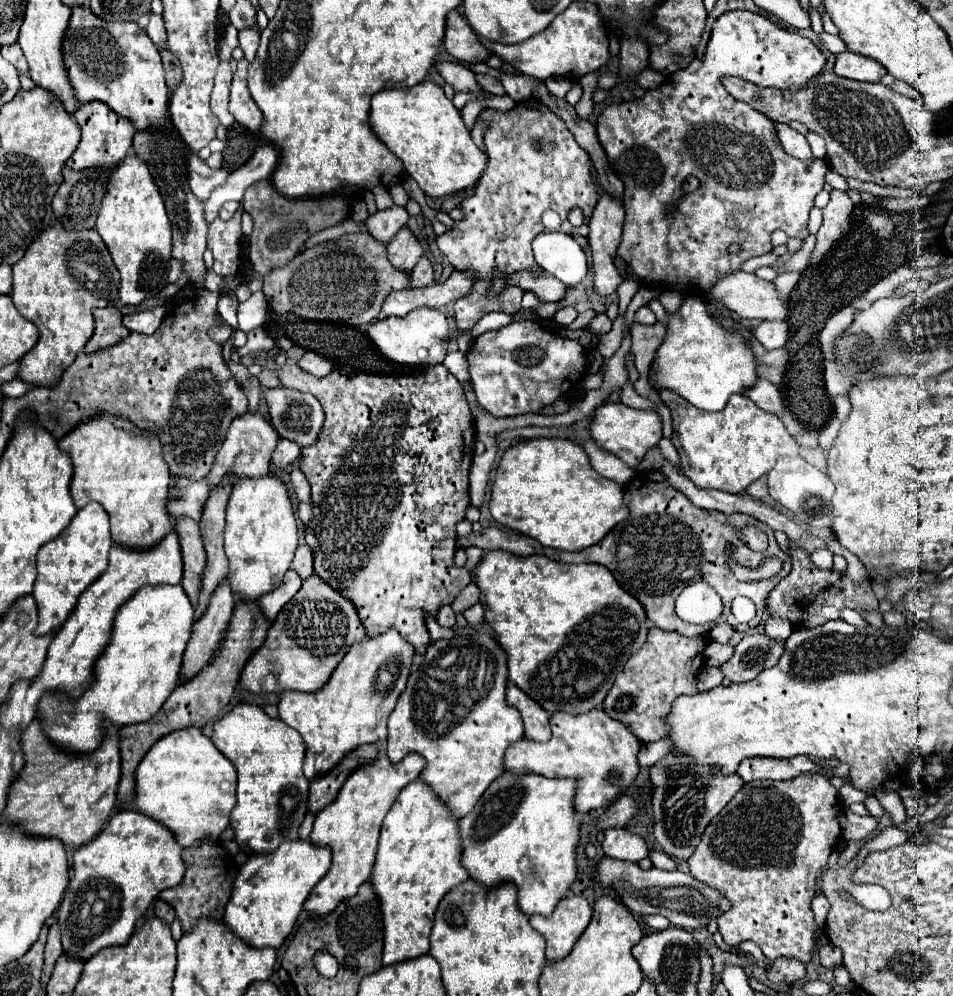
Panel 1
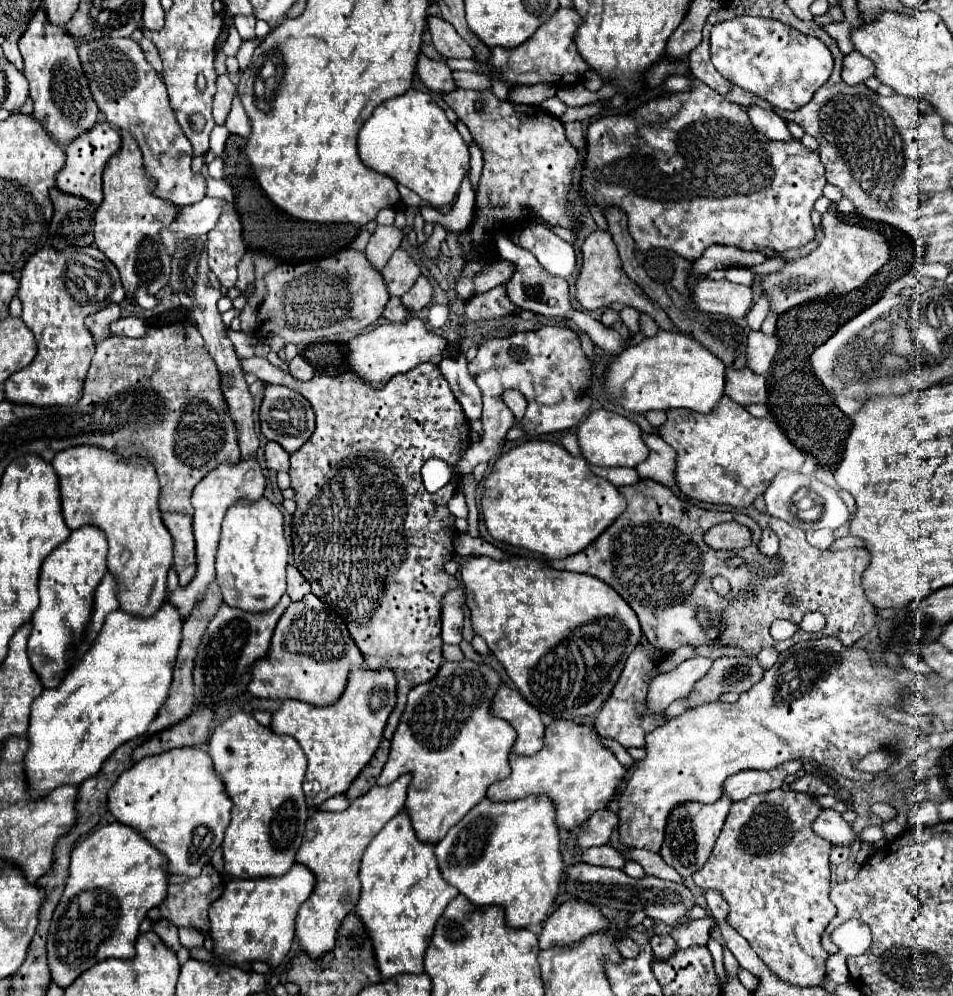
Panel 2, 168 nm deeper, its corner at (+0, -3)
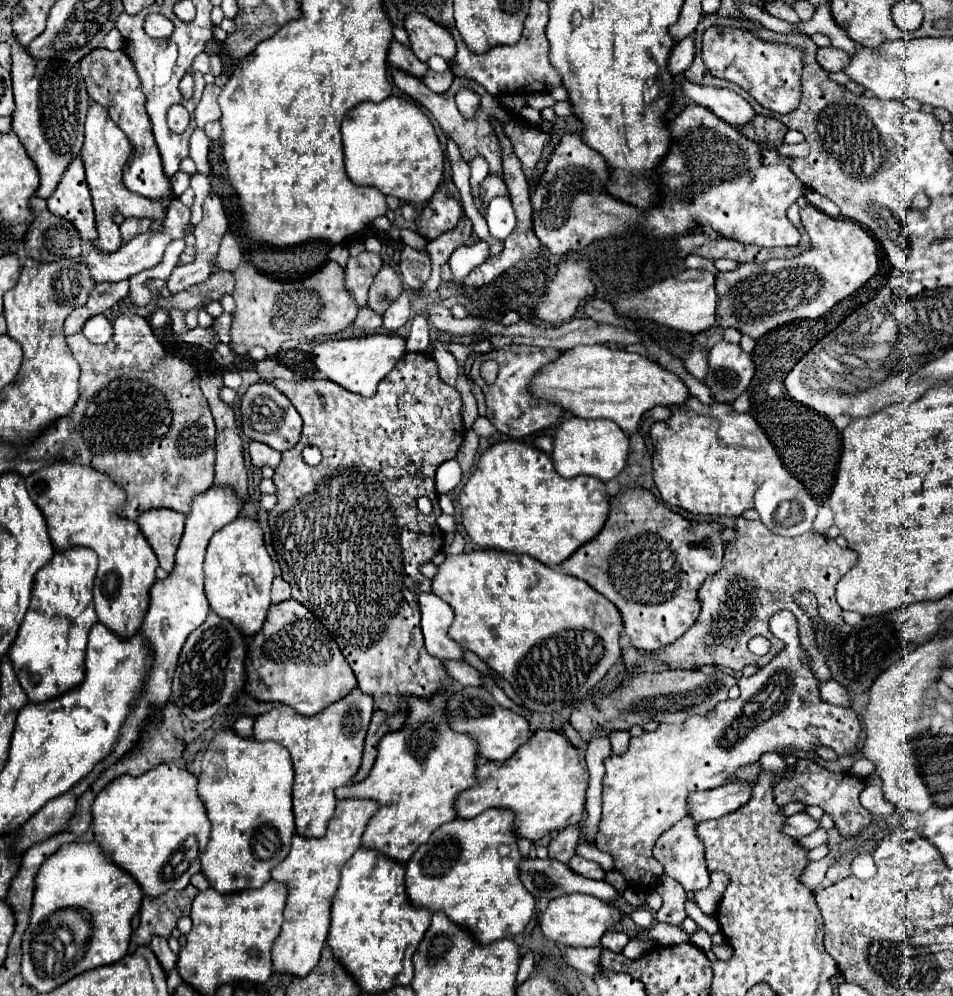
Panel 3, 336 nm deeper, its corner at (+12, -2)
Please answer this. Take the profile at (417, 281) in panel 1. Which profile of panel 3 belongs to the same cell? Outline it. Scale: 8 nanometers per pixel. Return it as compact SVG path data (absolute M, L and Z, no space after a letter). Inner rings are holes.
M406 290L392 302L392 306L388 306L388 310L382 314L382 318L384 318L386 330L398 330L408 322L408 318L410 318L410 298L408 298Z

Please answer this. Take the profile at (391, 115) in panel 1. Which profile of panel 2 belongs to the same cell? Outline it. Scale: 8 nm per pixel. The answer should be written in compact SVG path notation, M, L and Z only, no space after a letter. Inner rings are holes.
M414 89L374 109L358 133L358 155L368 169L392 177L432 207L454 201L464 175L470 173L470 153L460 133L428 93Z

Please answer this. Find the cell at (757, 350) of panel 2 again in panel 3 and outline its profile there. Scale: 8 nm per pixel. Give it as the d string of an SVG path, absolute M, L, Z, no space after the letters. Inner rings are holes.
M720 340L712 346L710 350L710 370L708 370L708 378L706 378L706 386L714 392L718 402L734 402L750 384L752 376L754 376L754 362L752 362L752 354L746 354L740 344L732 344L726 340Z

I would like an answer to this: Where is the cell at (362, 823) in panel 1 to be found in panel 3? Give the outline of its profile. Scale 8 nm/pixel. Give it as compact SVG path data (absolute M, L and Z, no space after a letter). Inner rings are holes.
M338 800L334 818L328 822L328 830L322 838L300 836L298 832L292 836L290 854L272 870L274 880L286 882L286 886L290 888L284 908L282 932L274 940L274 948L272 948L274 972L306 976L318 964L322 946L326 942L326 934L330 930L332 900L340 886L342 866L360 848L364 826L368 824L368 818L374 812L376 812L376 802Z

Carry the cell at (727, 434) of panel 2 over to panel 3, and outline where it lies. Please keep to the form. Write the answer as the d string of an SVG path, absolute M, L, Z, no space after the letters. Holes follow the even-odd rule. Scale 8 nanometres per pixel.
M690 398L682 406L672 408L672 416L664 422L656 422L650 428L650 438L654 444L652 456L652 476L660 490L660 496L670 506L680 506L692 514L712 514L712 516L740 516L744 510L754 508L754 492L760 484L774 478L780 482L790 480L788 468L782 464L776 448L766 438L764 430L750 414L740 414L728 404L702 404L698 398Z

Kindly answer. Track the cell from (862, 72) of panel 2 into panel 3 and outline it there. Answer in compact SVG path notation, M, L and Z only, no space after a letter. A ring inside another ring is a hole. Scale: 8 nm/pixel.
M828 46L828 48L818 48L816 60L826 72L842 72L844 66L848 66L850 56L844 50Z

